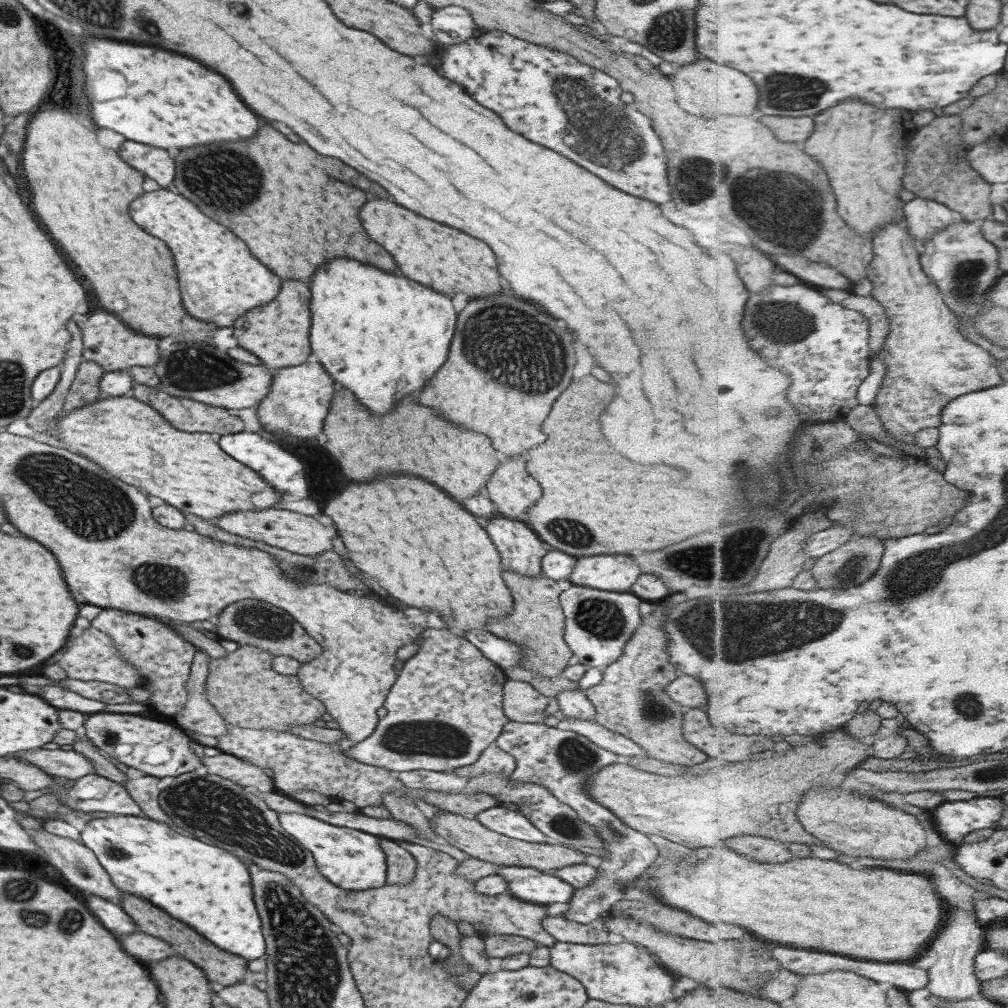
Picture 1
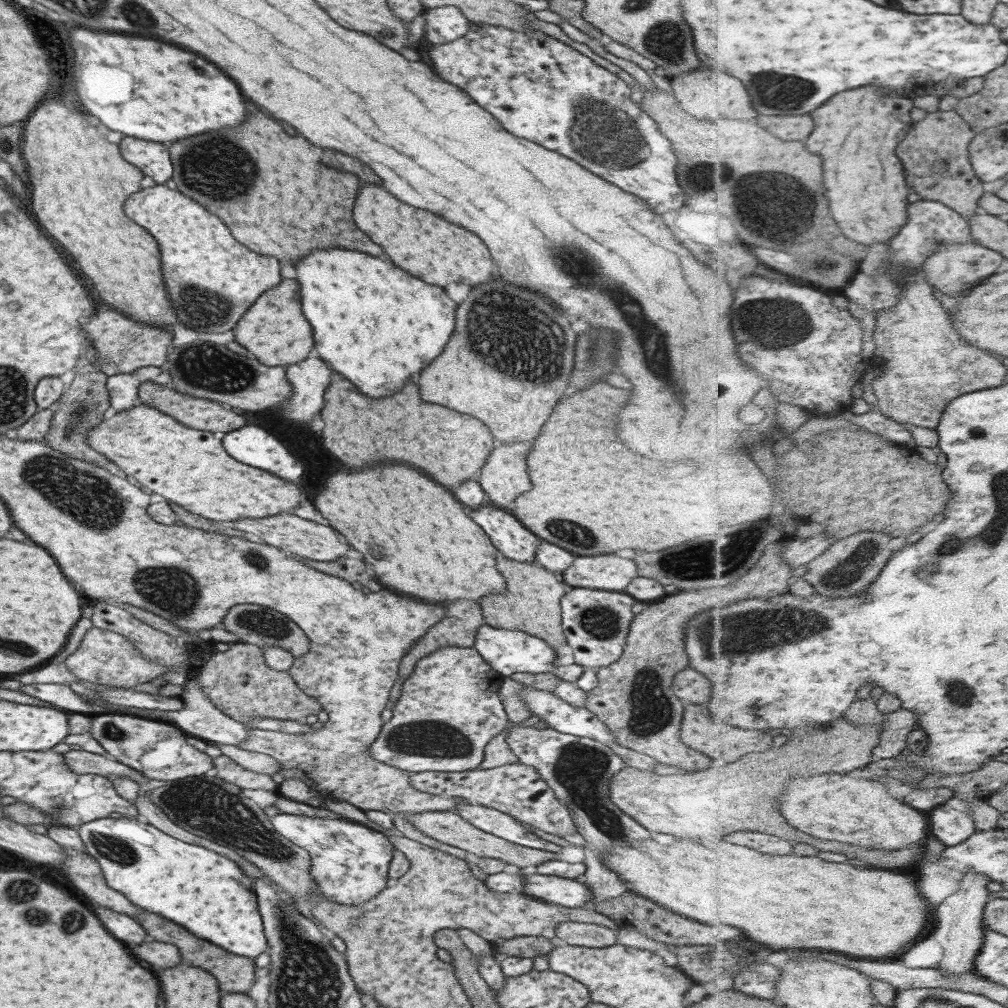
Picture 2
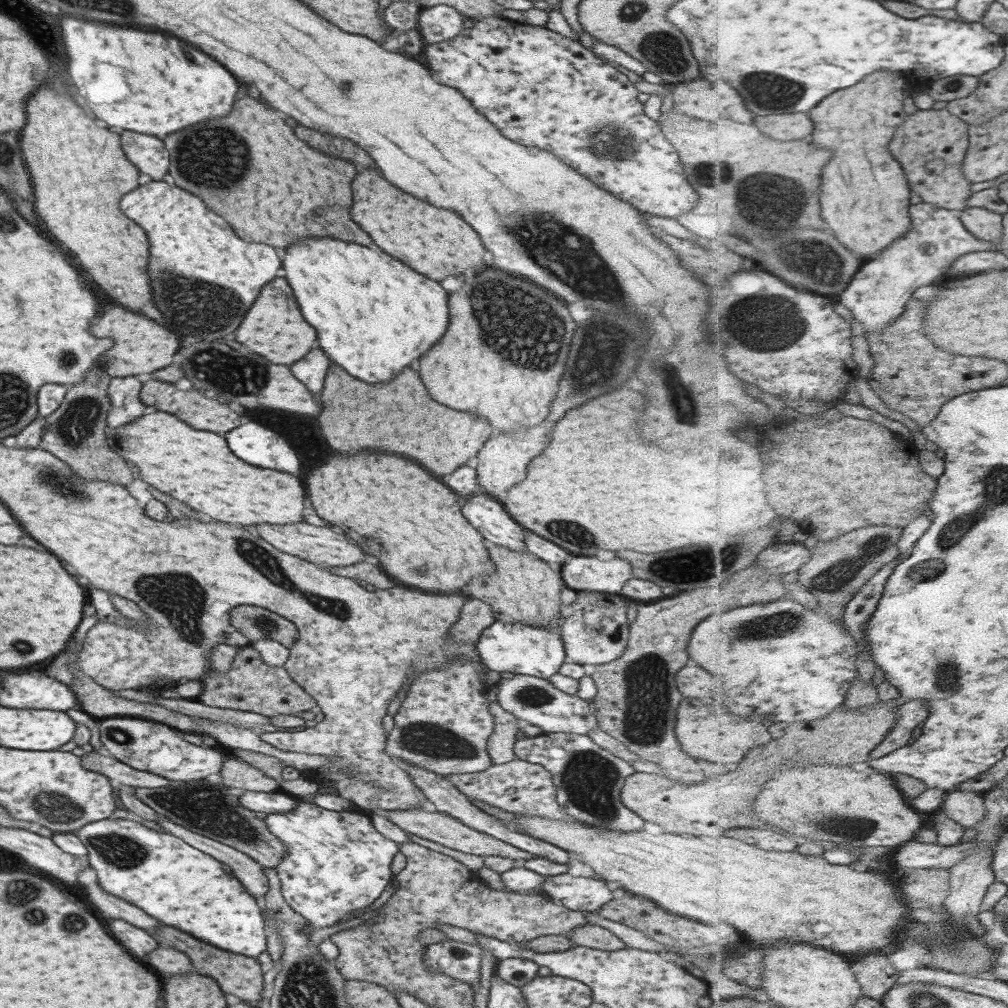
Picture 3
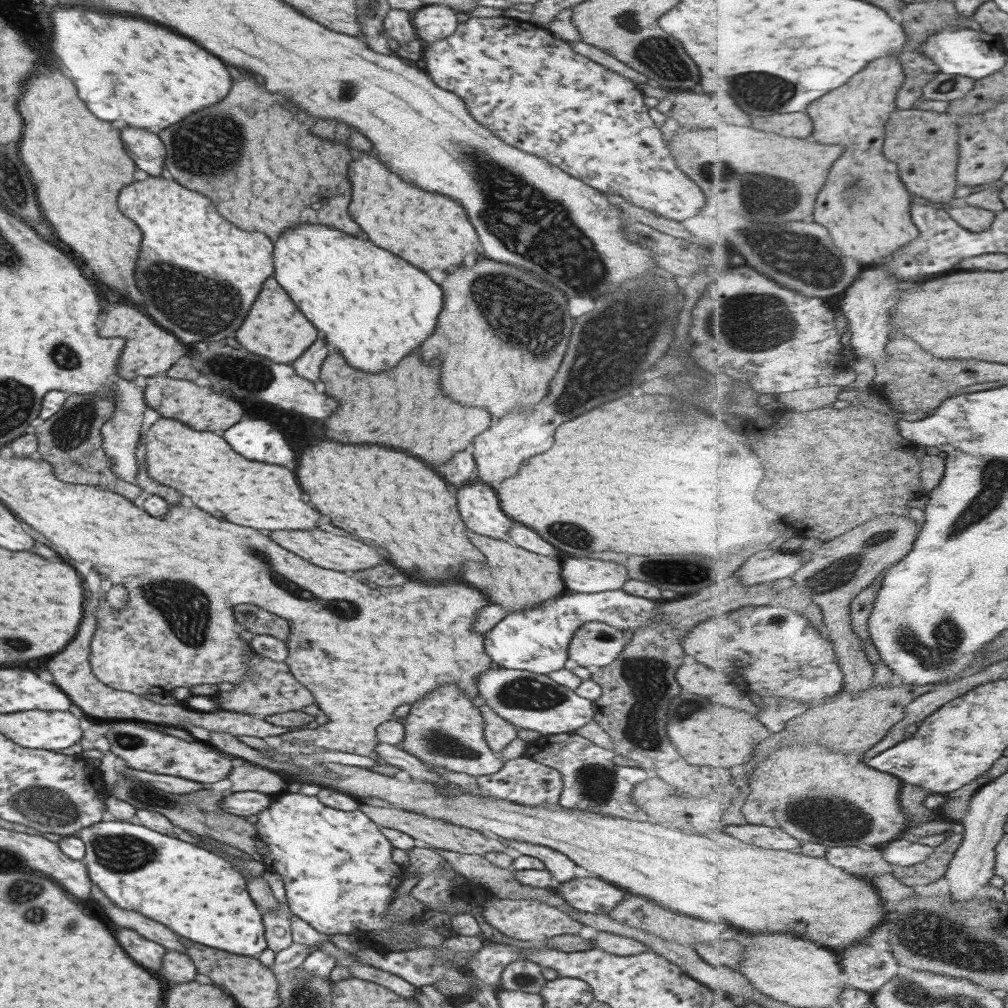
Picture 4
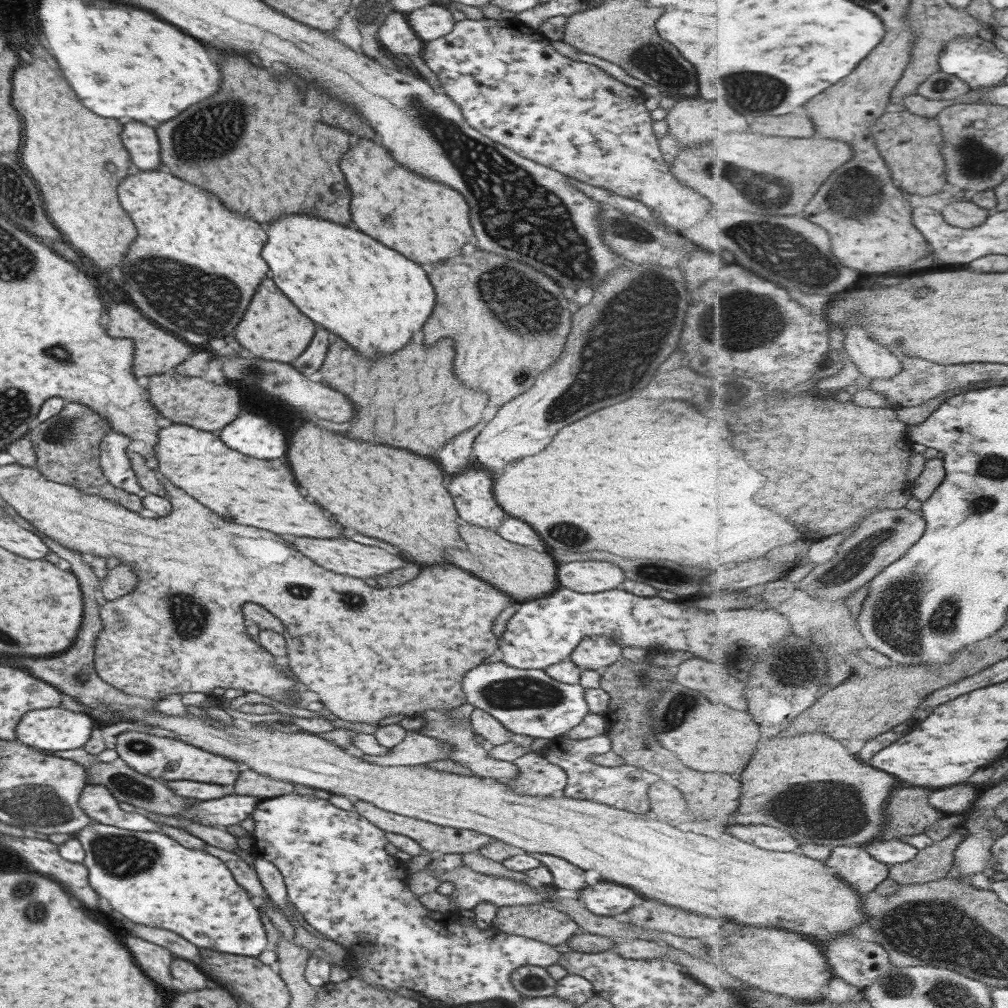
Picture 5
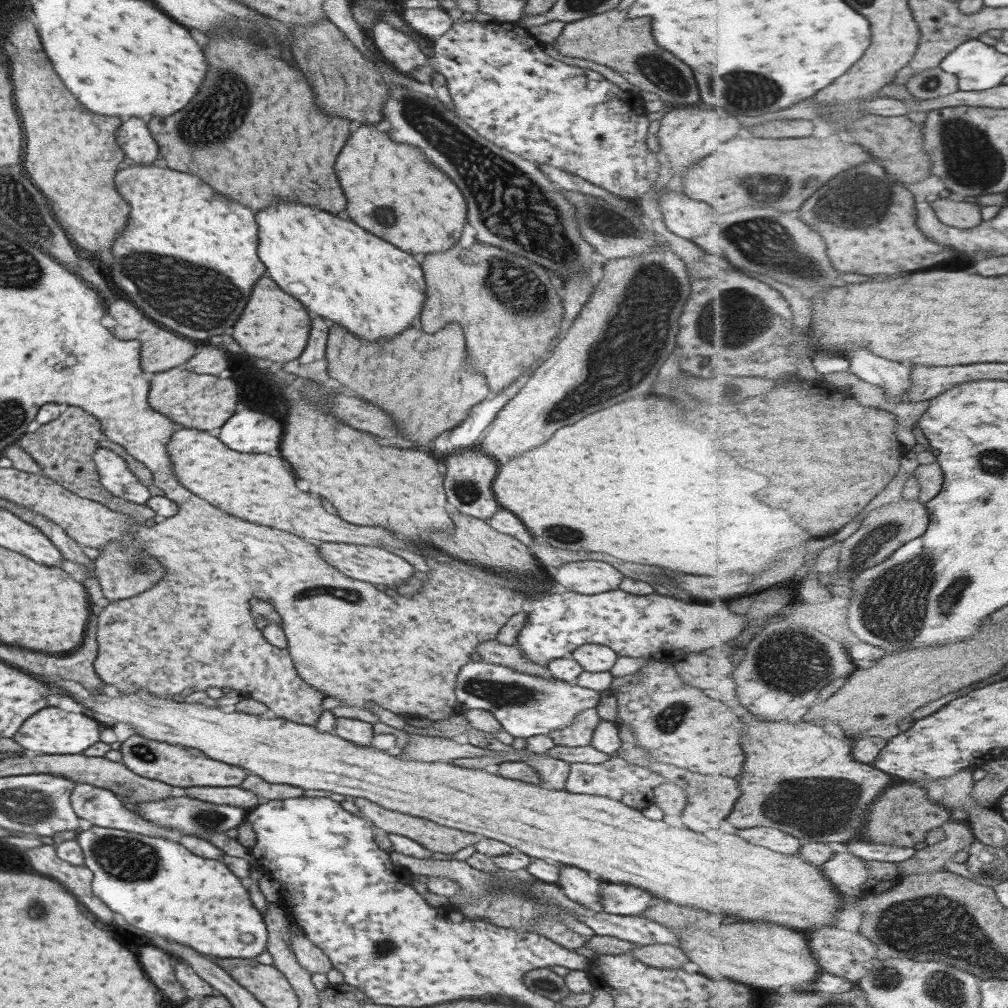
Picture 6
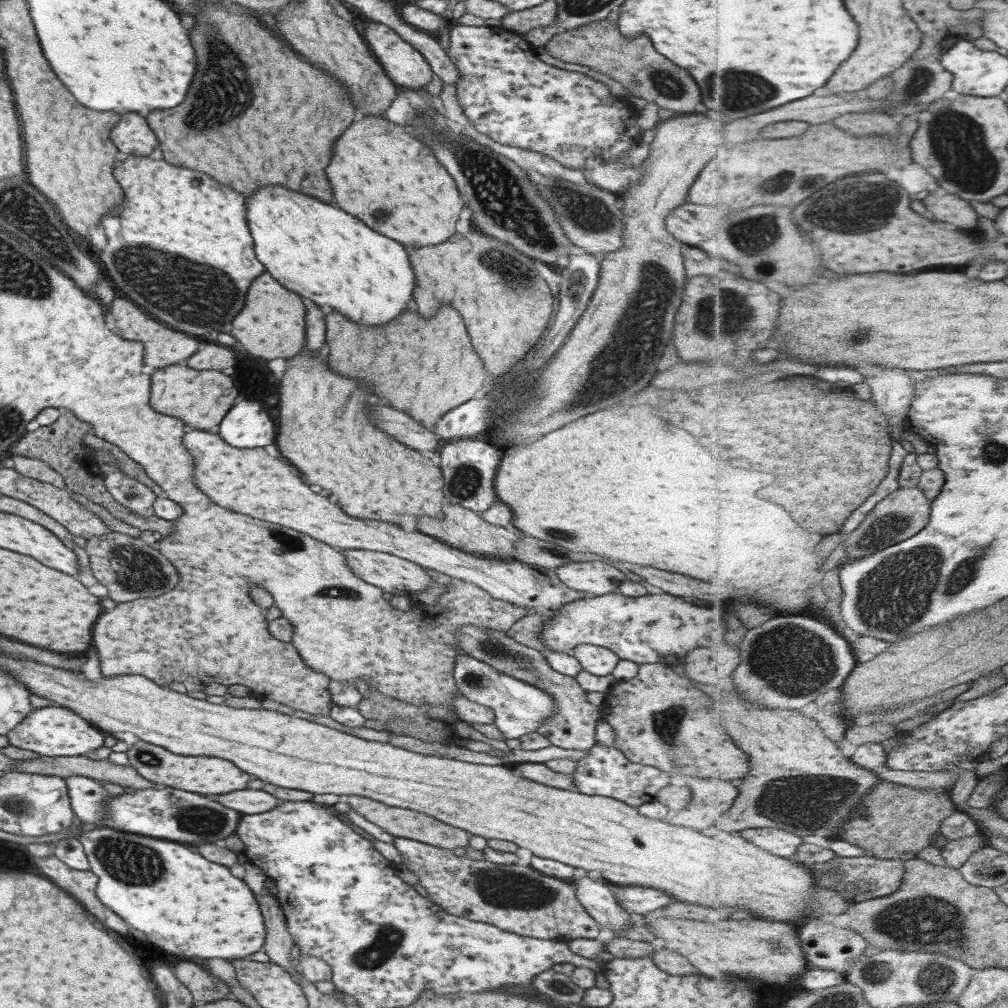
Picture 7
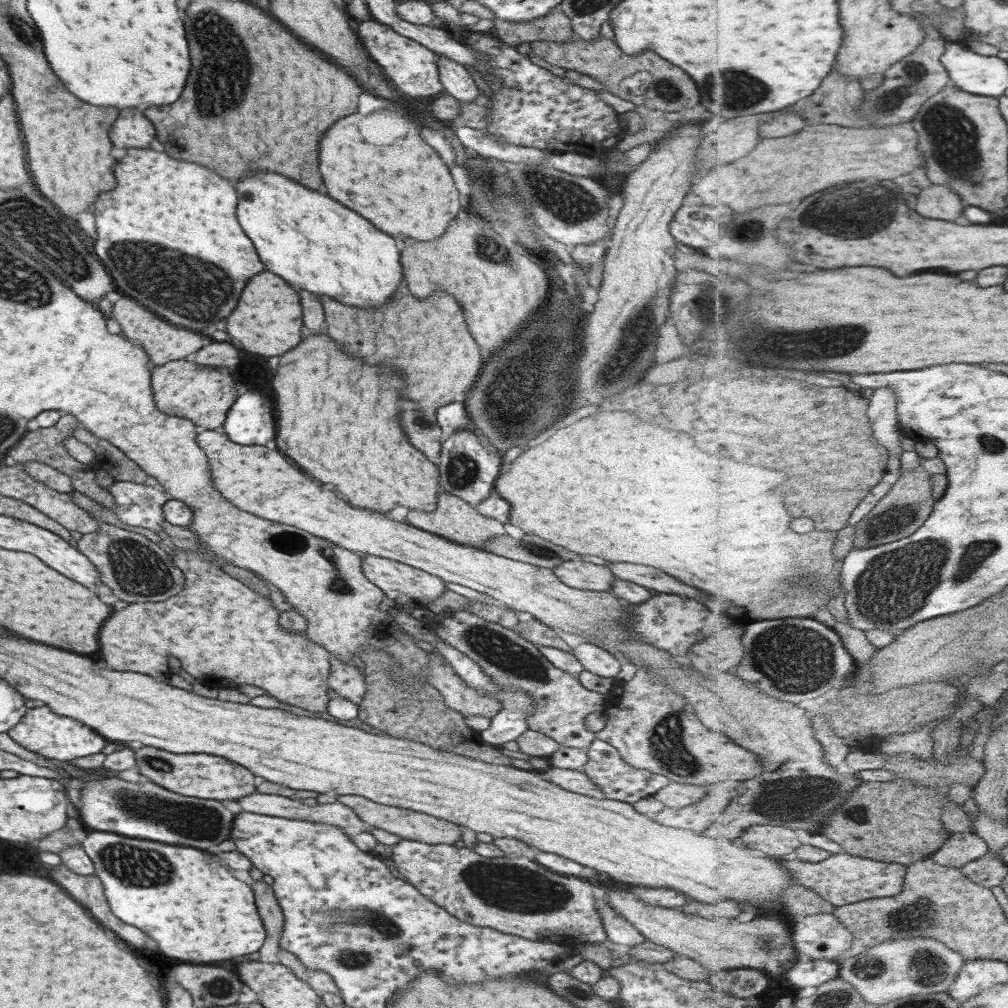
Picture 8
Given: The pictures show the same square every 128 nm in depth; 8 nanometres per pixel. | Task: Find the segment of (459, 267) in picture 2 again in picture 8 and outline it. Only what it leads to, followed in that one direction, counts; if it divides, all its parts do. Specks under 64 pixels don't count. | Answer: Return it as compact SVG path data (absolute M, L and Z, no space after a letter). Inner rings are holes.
M399 108L379 110L367 116L359 116L355 112L339 118L323 132L319 140L319 174L327 188L327 196L333 196L337 202L363 216L385 234L415 240L431 240L441 236L445 224L459 210L459 198L447 166L441 162L437 152L421 140L419 134L421 126L409 120Z

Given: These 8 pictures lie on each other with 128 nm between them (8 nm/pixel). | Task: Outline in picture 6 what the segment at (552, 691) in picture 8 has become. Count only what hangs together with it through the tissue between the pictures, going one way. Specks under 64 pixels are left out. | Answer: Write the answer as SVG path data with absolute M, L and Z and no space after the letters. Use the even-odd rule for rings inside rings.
M497 639L477 643L475 658L487 664L507 666L515 672L539 676L539 678L552 678L546 665L533 663L529 657L523 655L523 651L517 645L506 645ZM589 707L577 712L572 722L561 729L553 730L546 735L553 741L553 744L561 747L585 747L590 740L598 724L599 718L595 707Z

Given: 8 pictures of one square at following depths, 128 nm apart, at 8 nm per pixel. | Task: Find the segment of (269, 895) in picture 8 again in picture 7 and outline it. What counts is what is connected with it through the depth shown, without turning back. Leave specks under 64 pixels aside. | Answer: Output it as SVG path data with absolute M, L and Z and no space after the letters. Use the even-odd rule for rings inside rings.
M269 894L257 896L255 900L259 904L263 924L265 924L265 944L263 944L265 954L271 958L271 962L275 962L275 965L283 967L285 971L289 972L291 979L297 982L301 979L302 974L299 974L299 970L291 961L290 948L293 940L286 928L283 913L279 910L275 898Z

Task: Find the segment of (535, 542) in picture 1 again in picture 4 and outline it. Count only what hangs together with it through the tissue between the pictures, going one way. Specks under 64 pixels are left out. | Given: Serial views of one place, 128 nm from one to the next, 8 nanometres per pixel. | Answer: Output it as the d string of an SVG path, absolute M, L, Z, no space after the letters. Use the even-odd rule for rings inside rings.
M476 479L457 488L457 510L465 527L483 536L508 540L507 530L514 521L501 510L494 489Z

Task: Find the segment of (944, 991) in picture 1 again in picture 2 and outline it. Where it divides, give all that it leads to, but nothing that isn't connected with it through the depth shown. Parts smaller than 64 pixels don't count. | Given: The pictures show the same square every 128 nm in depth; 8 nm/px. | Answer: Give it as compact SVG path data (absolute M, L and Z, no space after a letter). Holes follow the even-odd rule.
M969 871L960 880L959 889L939 906L939 920L936 931L932 934L945 949L939 970L950 976L964 976L976 969L976 958L984 948L985 924L984 912L989 900L988 884L992 880L983 873Z

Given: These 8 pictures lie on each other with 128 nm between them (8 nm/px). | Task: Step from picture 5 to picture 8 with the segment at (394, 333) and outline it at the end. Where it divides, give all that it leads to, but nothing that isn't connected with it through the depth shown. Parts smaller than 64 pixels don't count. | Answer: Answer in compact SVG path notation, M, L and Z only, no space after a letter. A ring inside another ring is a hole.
M249 170L243 178L235 184L237 190L237 222L253 242L255 252L259 254L265 268L283 280L287 280L293 290L309 290L313 294L325 294L337 300L344 306L351 305L359 308L373 308L389 300L391 293L397 291L399 281L403 279L399 265L399 250L391 236L383 234L381 230L373 228L365 218L351 212L349 208L341 206L337 200L303 188L301 184L277 176L275 172L255 172Z

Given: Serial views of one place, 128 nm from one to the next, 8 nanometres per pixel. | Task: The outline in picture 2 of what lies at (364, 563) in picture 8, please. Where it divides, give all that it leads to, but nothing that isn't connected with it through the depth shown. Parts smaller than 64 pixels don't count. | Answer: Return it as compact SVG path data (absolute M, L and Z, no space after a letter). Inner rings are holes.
M287 512L265 518L265 520L237 520L237 522L233 522L233 528L254 534L261 538L265 544L278 548L284 553L317 562L333 562L337 558L345 557L347 550L349 550L349 546L343 544L339 540L337 532L333 532L329 526L321 526L321 524L299 518L299 516Z

